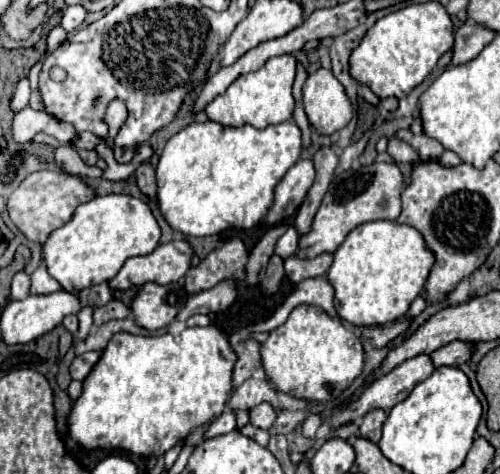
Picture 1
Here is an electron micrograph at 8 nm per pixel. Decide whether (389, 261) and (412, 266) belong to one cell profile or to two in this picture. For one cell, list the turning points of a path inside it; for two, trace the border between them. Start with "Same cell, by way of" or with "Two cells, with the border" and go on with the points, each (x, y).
Same cell, by way of (401, 264)

